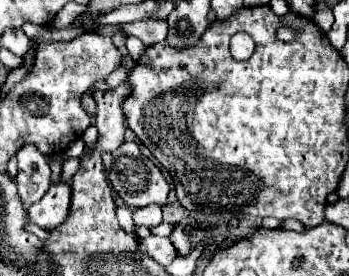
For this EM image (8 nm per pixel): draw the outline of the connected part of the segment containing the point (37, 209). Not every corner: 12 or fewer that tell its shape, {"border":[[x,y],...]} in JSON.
{"border":[[56,183],[28,207],[38,227],[52,231],[70,209],[70,185]]}

